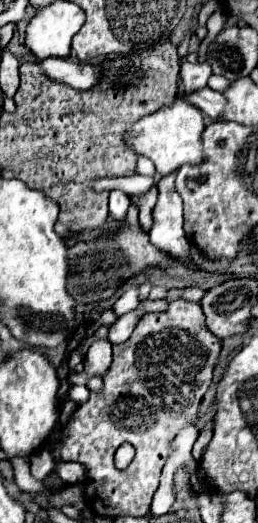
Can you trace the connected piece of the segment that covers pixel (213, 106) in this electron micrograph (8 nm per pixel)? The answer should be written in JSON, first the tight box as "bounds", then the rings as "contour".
{"bounds":[179,87,225,119],"contour":[[[179,87],[179,97],[185,97],[191,105],[201,109],[211,119],[217,119],[225,109],[225,97],[219,91],[203,87],[201,91],[193,91],[193,95],[185,95],[185,89]]]}

